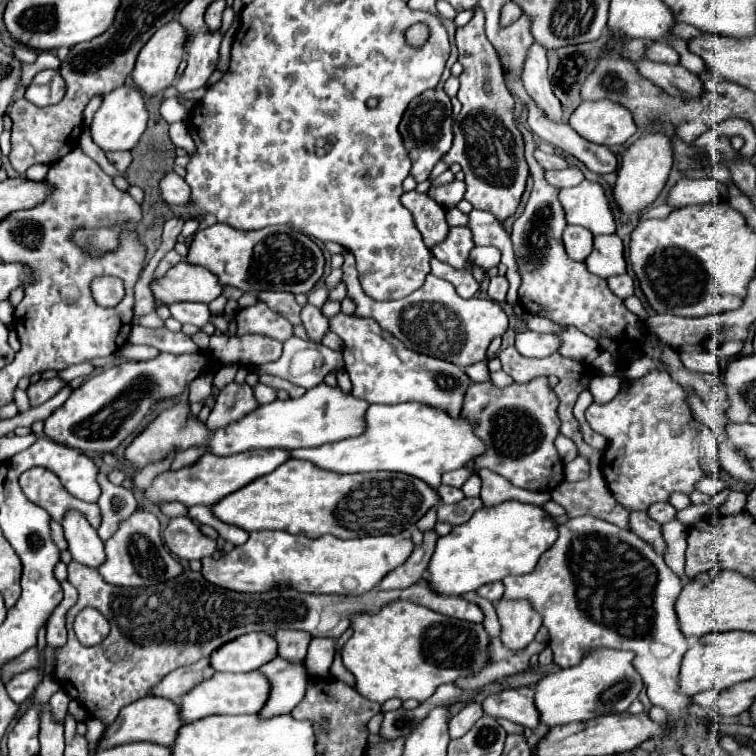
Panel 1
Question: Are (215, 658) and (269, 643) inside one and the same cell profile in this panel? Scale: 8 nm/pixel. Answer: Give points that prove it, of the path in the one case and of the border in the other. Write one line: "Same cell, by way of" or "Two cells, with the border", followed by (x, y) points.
Same cell, by way of (256, 653)

